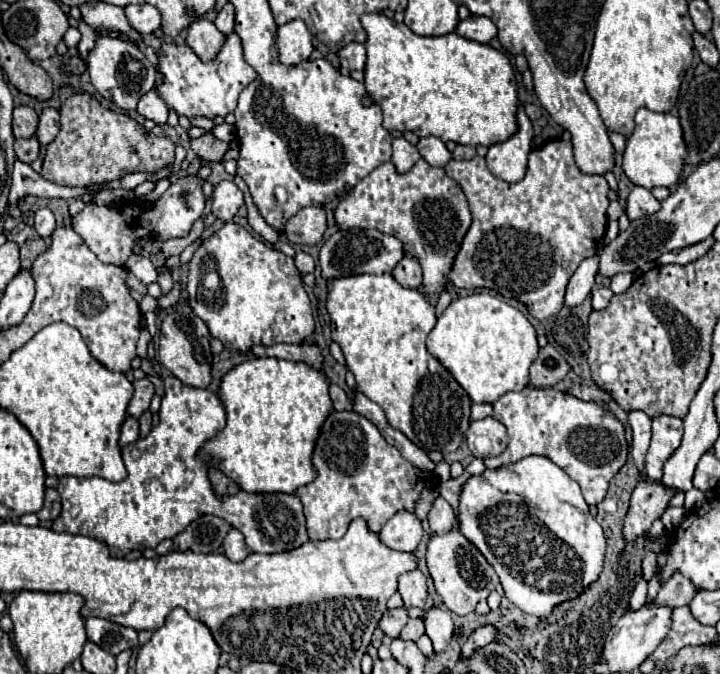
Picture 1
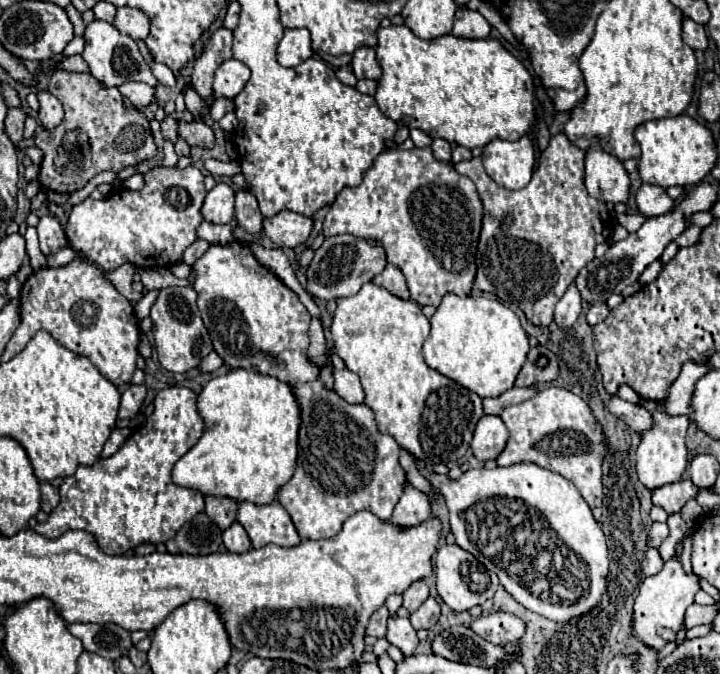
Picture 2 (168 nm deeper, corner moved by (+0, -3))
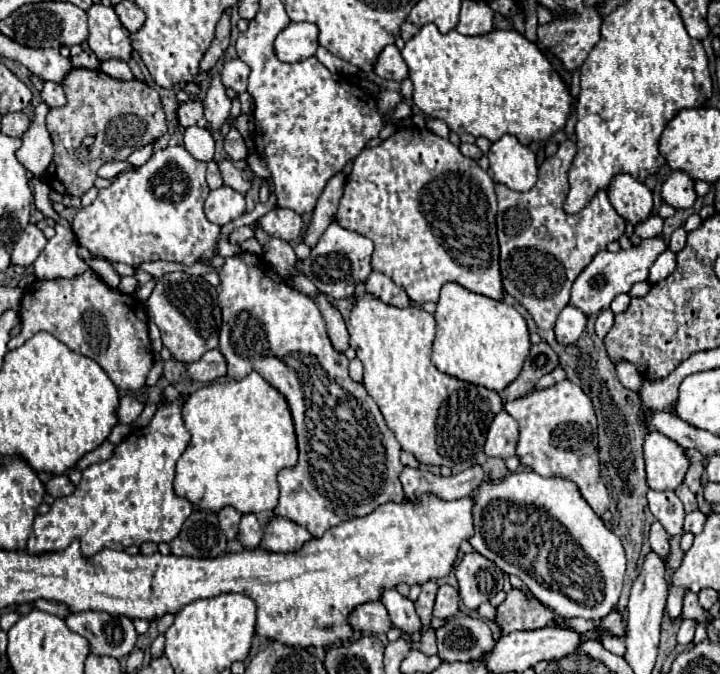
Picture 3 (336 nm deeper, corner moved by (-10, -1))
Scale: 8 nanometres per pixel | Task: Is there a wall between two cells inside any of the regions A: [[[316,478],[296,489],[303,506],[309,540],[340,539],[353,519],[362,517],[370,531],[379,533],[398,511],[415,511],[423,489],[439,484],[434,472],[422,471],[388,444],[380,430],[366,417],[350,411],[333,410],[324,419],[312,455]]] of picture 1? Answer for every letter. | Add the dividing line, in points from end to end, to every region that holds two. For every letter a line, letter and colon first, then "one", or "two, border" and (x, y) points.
A: one

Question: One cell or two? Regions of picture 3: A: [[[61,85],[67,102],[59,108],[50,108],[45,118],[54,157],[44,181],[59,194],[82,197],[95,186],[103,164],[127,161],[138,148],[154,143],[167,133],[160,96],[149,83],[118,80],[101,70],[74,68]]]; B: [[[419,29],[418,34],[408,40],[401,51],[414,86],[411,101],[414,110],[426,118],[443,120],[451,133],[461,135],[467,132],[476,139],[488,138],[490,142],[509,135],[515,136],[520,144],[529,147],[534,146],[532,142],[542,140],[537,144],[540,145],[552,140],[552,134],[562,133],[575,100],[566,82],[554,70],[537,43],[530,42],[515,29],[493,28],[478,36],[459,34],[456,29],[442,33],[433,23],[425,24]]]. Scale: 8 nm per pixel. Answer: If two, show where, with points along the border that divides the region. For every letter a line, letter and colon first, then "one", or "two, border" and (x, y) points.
A: one
B: one

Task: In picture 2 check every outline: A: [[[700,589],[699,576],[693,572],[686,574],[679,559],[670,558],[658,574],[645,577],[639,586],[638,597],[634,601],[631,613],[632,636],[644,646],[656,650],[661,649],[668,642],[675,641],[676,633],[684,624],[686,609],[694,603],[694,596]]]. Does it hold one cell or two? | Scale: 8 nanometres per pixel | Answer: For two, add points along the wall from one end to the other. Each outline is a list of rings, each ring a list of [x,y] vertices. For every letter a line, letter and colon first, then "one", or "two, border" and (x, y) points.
A: one

